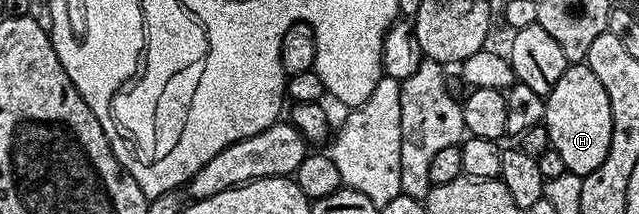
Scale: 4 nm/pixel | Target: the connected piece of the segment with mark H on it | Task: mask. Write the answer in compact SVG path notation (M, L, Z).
M586 62L568 65L557 85L545 97L547 108L542 126L547 129L550 150L561 156L567 169L574 175L588 175L605 161L609 141L613 137L613 113L609 109L609 93L601 85L601 77L587 67Z

